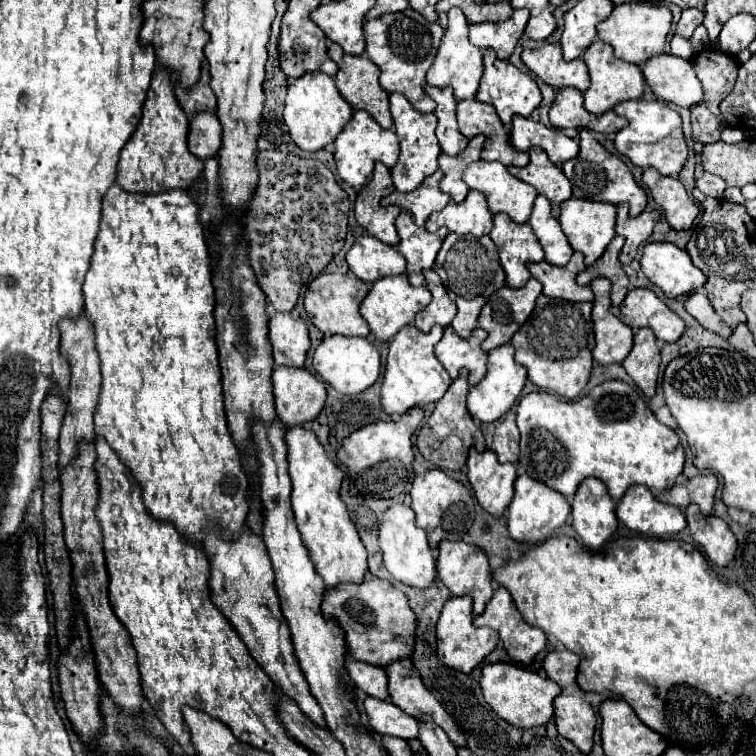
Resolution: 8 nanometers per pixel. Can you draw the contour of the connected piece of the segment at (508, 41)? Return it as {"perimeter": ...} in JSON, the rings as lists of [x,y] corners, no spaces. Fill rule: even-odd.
{"perimeter":[[[519,8],[505,22],[471,24],[469,40],[471,40],[471,44],[475,44],[479,48],[493,48],[497,52],[499,60],[507,60],[513,54],[517,40],[521,38],[521,34],[525,30],[527,20],[529,20],[529,10]]]}

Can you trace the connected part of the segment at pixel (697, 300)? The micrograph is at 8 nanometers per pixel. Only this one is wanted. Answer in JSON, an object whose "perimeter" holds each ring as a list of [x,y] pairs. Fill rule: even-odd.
{"perimeter":[[[693,292],[685,302],[685,310],[707,330],[711,330],[723,338],[729,338],[733,334],[733,328],[721,320],[721,316],[715,312],[715,308],[711,306],[709,298],[703,292]]]}

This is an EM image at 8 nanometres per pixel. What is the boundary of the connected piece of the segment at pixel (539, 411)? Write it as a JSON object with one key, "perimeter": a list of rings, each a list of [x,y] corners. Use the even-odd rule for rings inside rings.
{"perimeter":[[[603,382],[579,400],[561,400],[559,396],[549,392],[531,392],[519,402],[517,426],[521,432],[519,464],[523,466],[523,470],[531,478],[547,484],[567,498],[571,498],[577,486],[589,476],[603,480],[611,498],[617,502],[633,484],[643,484],[649,490],[659,492],[671,488],[675,484],[675,478],[683,472],[685,450],[679,446],[679,436],[675,434],[675,430],[661,424],[643,402],[643,398],[633,390],[633,386],[625,382]]]}

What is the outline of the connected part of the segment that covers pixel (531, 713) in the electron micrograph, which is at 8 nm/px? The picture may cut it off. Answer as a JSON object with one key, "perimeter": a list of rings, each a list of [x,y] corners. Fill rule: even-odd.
{"perimeter":[[[495,662],[483,666],[481,688],[489,706],[503,720],[511,722],[517,728],[533,728],[549,722],[553,716],[553,700],[561,692],[561,688],[553,680],[543,678],[541,674],[515,666],[511,662]]]}

